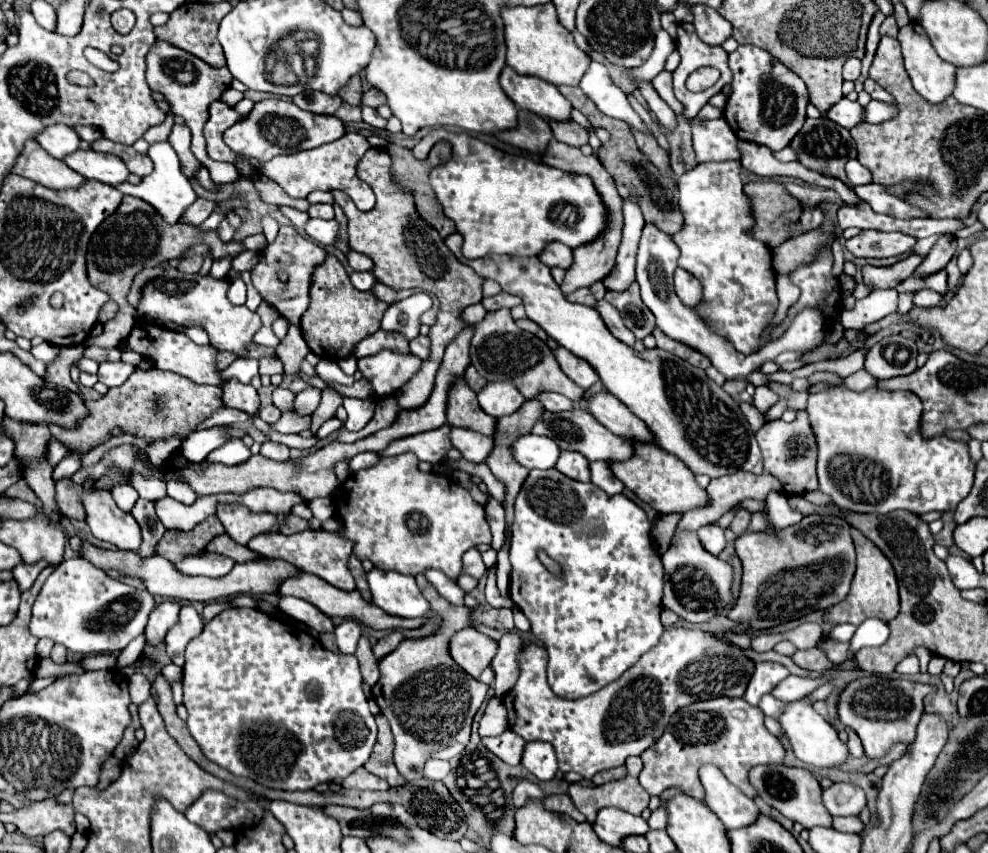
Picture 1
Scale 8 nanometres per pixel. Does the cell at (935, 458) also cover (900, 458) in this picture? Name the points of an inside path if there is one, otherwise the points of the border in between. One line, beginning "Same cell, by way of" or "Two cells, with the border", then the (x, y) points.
Same cell, by way of (930, 468)

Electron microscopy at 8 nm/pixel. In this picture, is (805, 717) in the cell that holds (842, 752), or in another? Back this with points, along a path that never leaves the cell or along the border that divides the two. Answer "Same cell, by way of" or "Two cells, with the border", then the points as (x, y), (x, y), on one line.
Same cell, by way of (823, 737)

